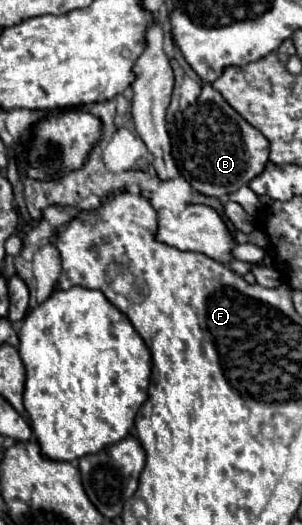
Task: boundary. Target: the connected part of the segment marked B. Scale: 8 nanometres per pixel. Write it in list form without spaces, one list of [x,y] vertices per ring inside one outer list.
[[[204,85],[196,105],[188,107],[176,123],[172,135],[172,157],[186,181],[210,197],[224,197],[258,177],[270,161],[268,139],[246,123],[212,87]]]

